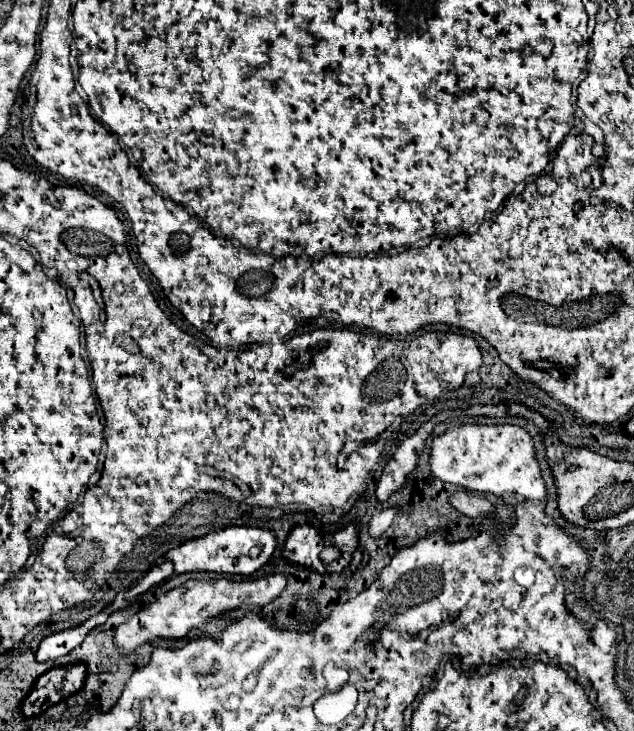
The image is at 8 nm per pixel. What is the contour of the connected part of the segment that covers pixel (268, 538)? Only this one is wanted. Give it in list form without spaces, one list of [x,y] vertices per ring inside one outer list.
[[[228,526],[216,532],[208,532],[202,538],[186,540],[180,548],[169,550],[160,560],[173,562],[174,571],[171,577],[194,570],[220,572],[220,574],[252,574],[270,560],[274,548],[276,548],[276,534],[268,528]]]

